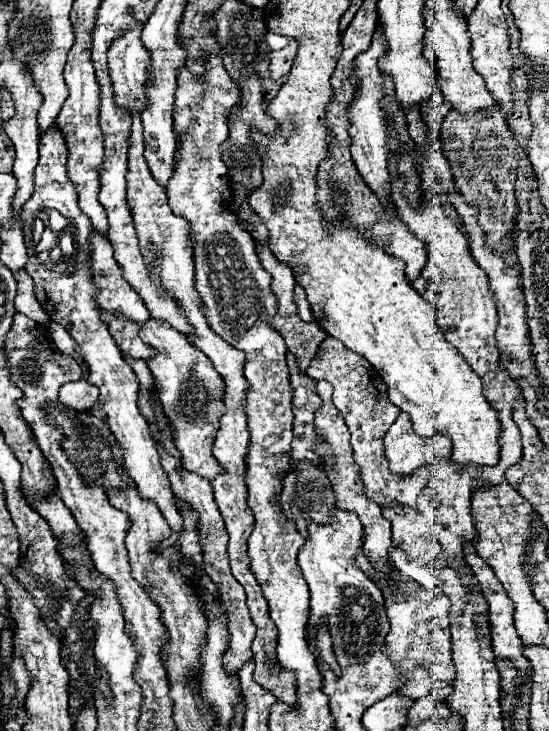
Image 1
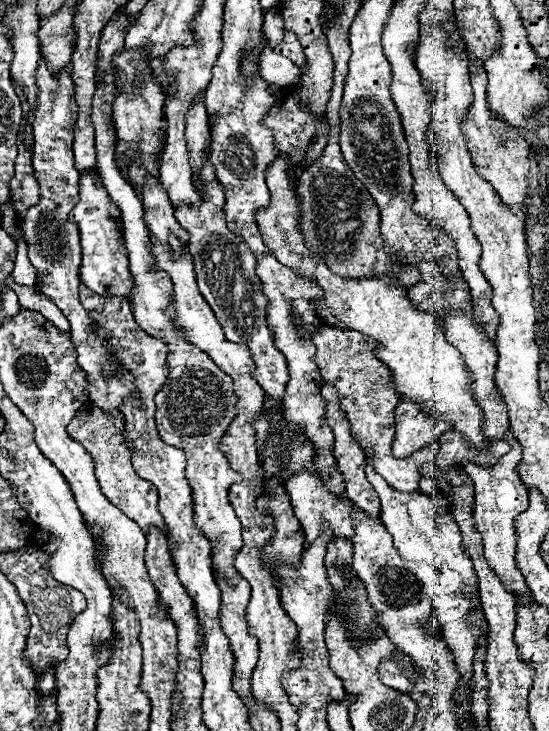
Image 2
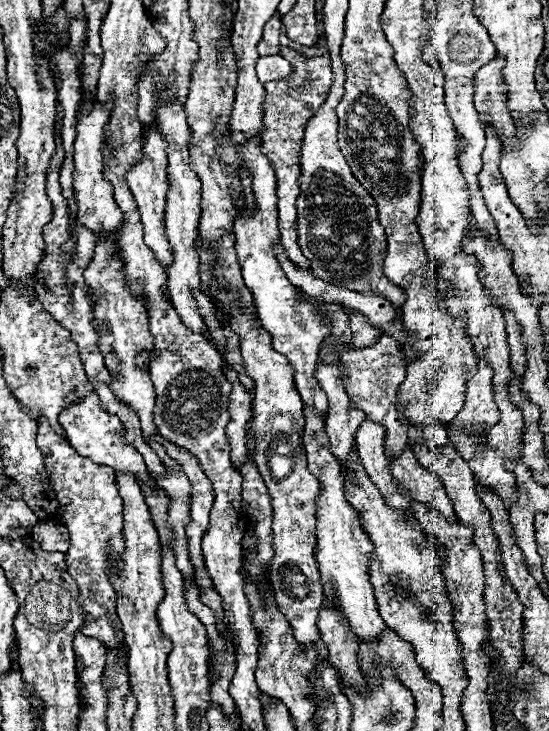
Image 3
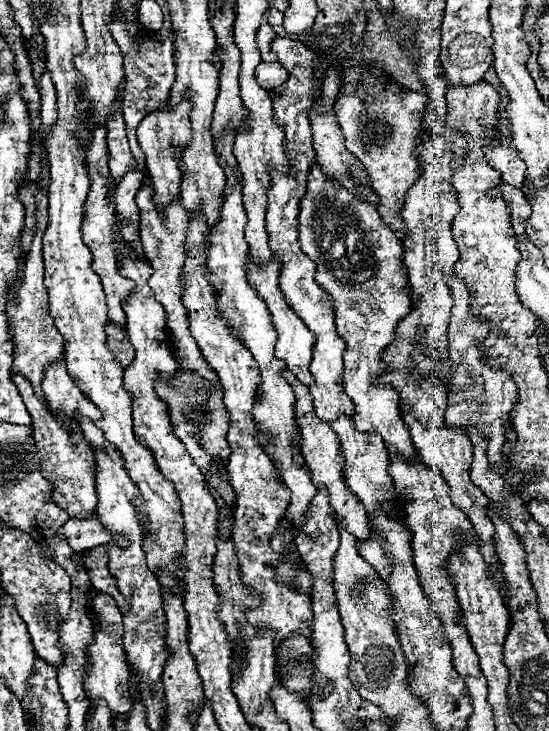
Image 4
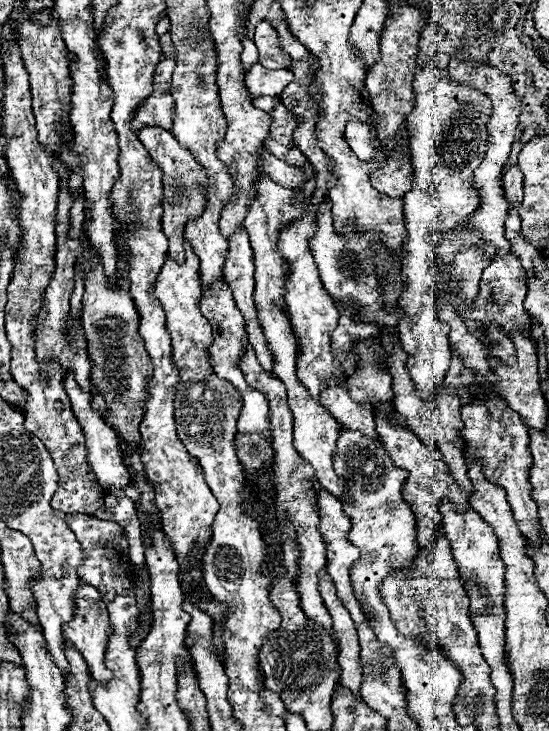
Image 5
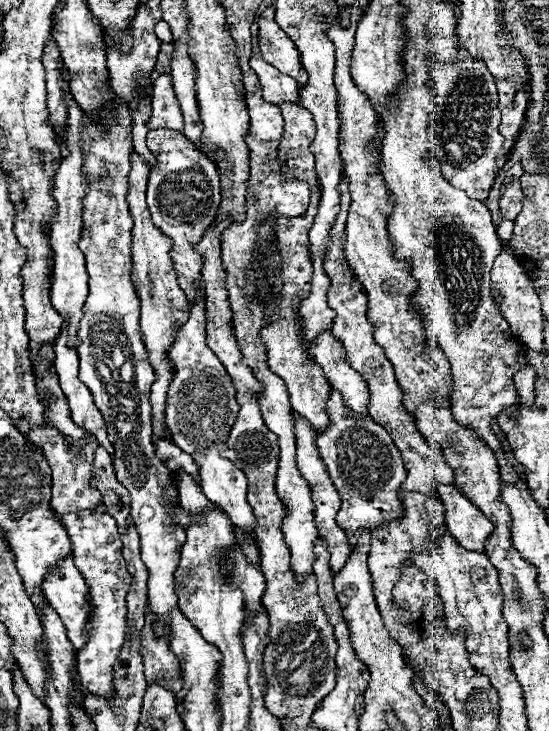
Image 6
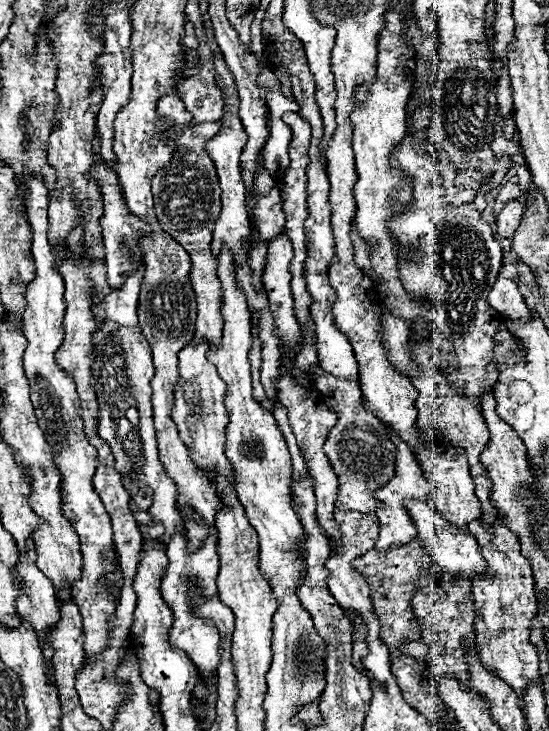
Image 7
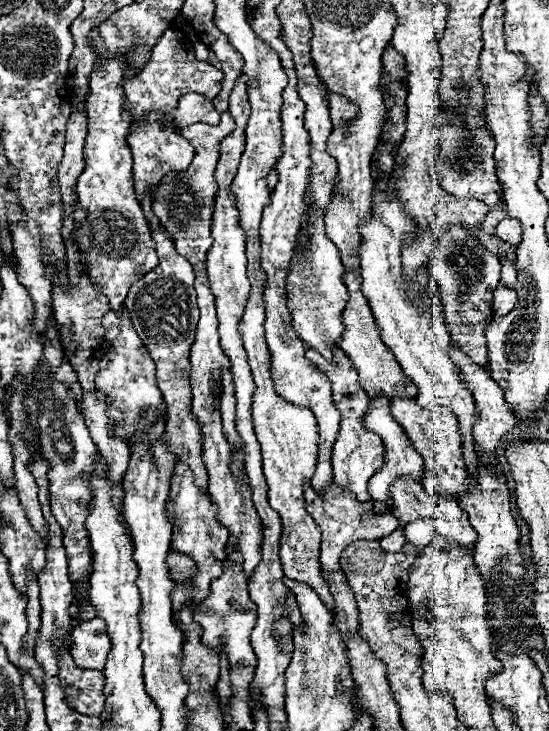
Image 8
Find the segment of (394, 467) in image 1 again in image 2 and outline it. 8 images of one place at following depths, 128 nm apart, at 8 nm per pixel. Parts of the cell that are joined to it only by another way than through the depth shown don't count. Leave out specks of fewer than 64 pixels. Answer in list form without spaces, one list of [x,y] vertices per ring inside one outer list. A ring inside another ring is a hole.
[[[400,400],[396,410],[396,438],[392,442],[392,454],[396,458],[406,458],[412,452],[426,448],[432,440],[440,438],[452,426],[438,418],[428,416],[418,404]]]

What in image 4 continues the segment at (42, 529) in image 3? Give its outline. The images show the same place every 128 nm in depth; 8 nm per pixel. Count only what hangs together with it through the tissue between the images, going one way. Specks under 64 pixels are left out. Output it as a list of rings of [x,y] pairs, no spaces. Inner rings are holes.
[[[92,514],[88,520],[68,520],[58,530],[58,536],[64,536],[74,552],[80,552],[84,548],[94,548],[112,540],[112,534],[106,532],[96,514]]]

